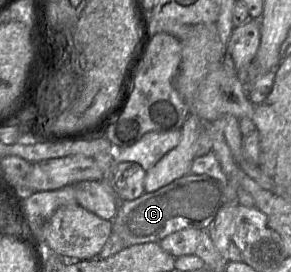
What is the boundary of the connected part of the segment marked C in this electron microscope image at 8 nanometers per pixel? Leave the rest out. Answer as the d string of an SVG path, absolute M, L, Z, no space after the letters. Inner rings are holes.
M191 172L151 193L135 200L121 202L112 219L112 233L118 235L124 246L159 242L164 237L188 228L206 230L218 211L227 203L226 180Z

